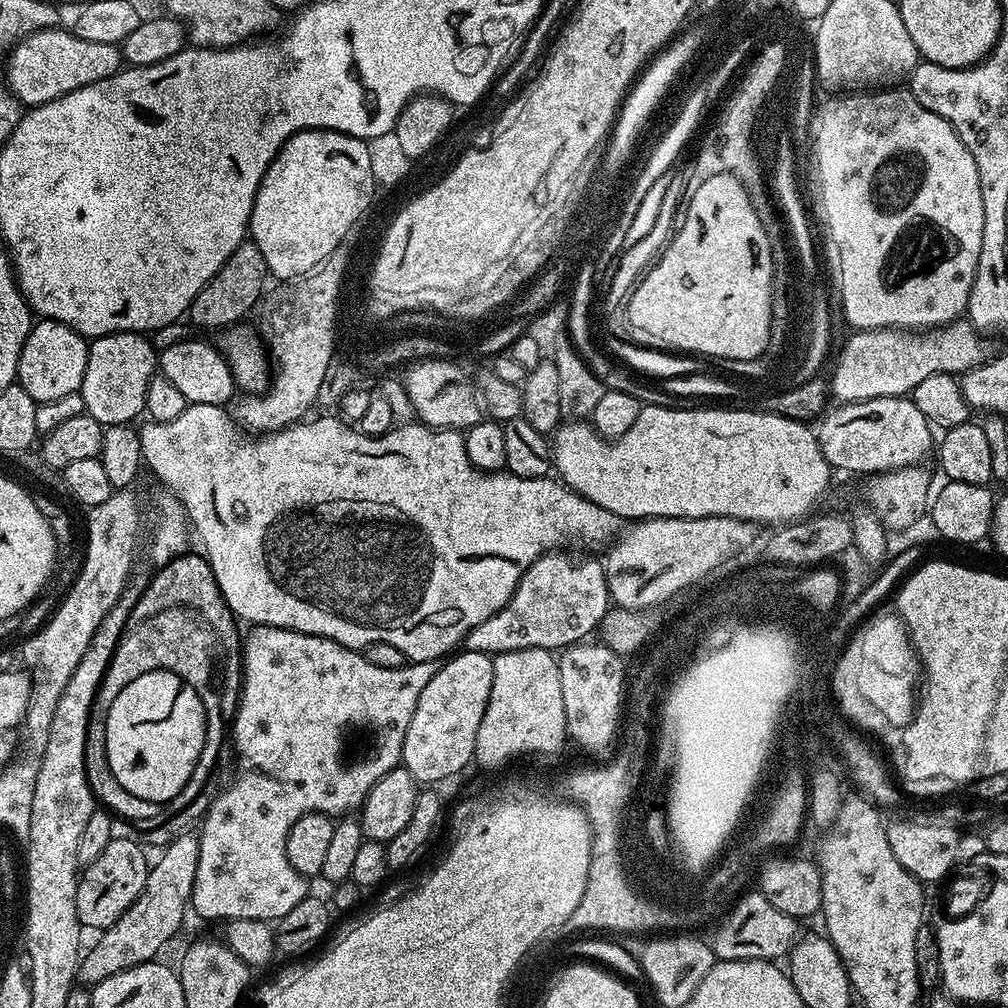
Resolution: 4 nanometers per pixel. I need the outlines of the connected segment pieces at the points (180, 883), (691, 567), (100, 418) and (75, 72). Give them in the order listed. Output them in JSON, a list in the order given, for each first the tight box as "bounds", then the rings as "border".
[{"bounds":[78,831,200,986],"border":[[[191,831],[174,838],[162,848],[161,856],[148,869],[146,886],[140,897],[126,910],[126,914],[122,914],[122,918],[118,918],[118,922],[114,922],[114,926],[103,929],[97,935],[100,937],[88,953],[83,953],[78,971],[81,985],[94,986],[122,970],[155,961],[159,957],[156,955],[183,926],[184,911],[189,911],[199,849],[200,837]]]},{"bounds":[603,516,757,610],"border":[[[711,516],[710,518],[694,518],[693,520],[669,520],[653,518],[642,520],[625,527],[614,543],[607,549],[608,560],[603,561],[604,577],[608,583],[608,595],[611,603],[617,608],[633,610],[649,610],[655,604],[668,600],[690,584],[696,583],[703,576],[711,574],[715,568],[723,566],[727,560],[744,552],[756,540],[757,525],[749,520],[739,520],[729,516]]]},{"bounds":[80,332,158,424],"border":[[[115,332],[109,336],[95,337],[88,346],[88,361],[86,374],[82,378],[80,397],[84,399],[84,410],[99,424],[132,424],[136,415],[144,412],[146,390],[153,376],[158,372],[158,352],[152,347],[152,341],[147,335],[138,332]]]},{"bounds":[6,26,122,106],"border":[[[57,26],[43,28],[18,41],[8,53],[6,63],[6,87],[20,99],[21,105],[35,106],[54,102],[54,98],[62,98],[62,94],[70,94],[70,90],[90,86],[90,82],[110,78],[121,71],[122,52],[117,45],[86,42],[86,38],[78,38],[67,27]]]}]

